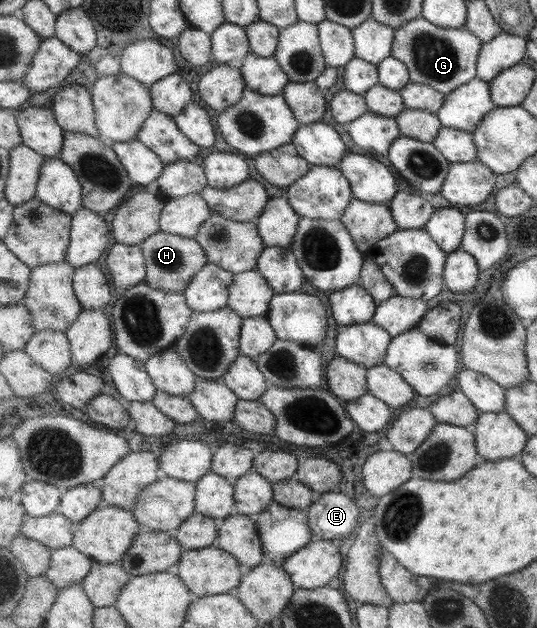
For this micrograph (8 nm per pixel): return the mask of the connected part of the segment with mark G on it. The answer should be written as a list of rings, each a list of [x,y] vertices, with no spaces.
[[[424,17],[396,29],[392,57],[409,67],[412,82],[433,86],[445,95],[477,77],[477,61],[483,42],[466,28],[436,26]]]

